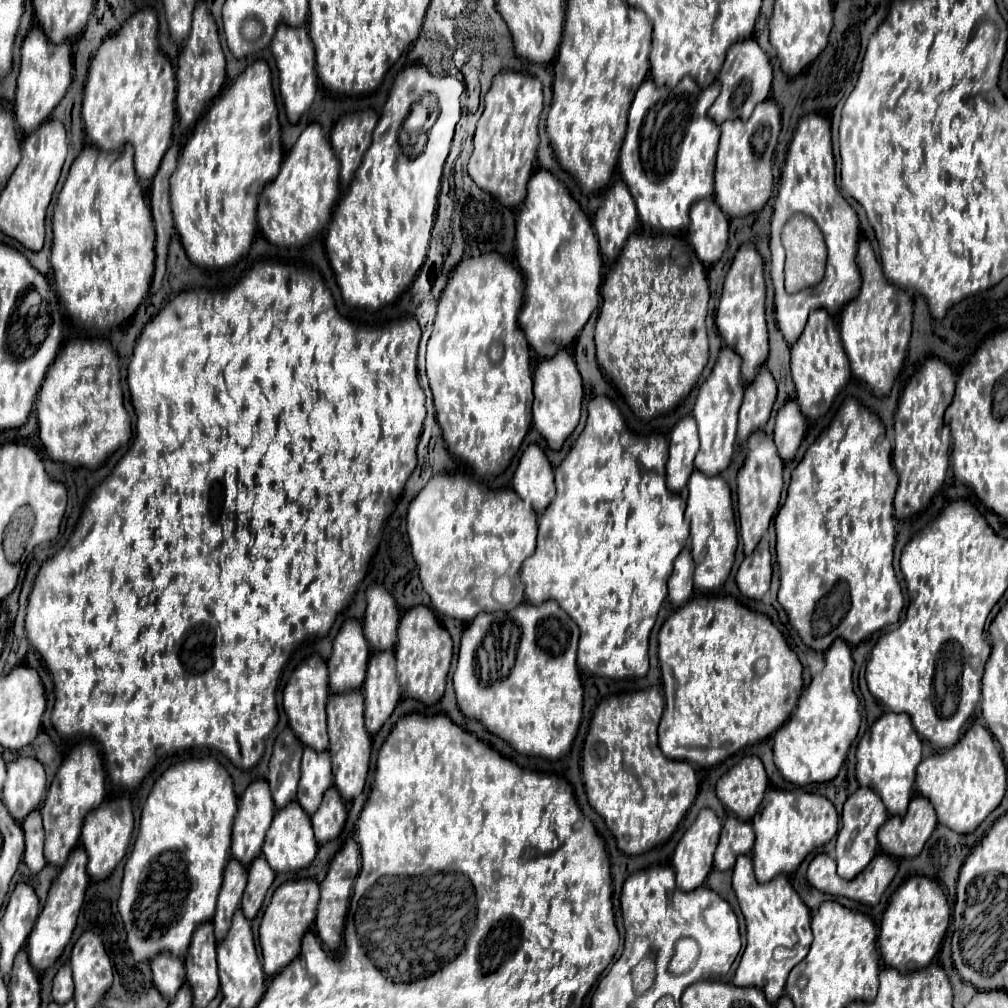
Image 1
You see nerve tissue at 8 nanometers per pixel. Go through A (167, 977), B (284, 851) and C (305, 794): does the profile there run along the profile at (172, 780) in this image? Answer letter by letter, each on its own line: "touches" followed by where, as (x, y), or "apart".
A: touches (168, 951)
B: apart
C: apart

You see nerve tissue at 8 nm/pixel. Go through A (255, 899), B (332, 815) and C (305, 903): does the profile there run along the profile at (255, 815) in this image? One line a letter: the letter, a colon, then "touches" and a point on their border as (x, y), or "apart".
A: touches (254, 859)
B: apart
C: apart

